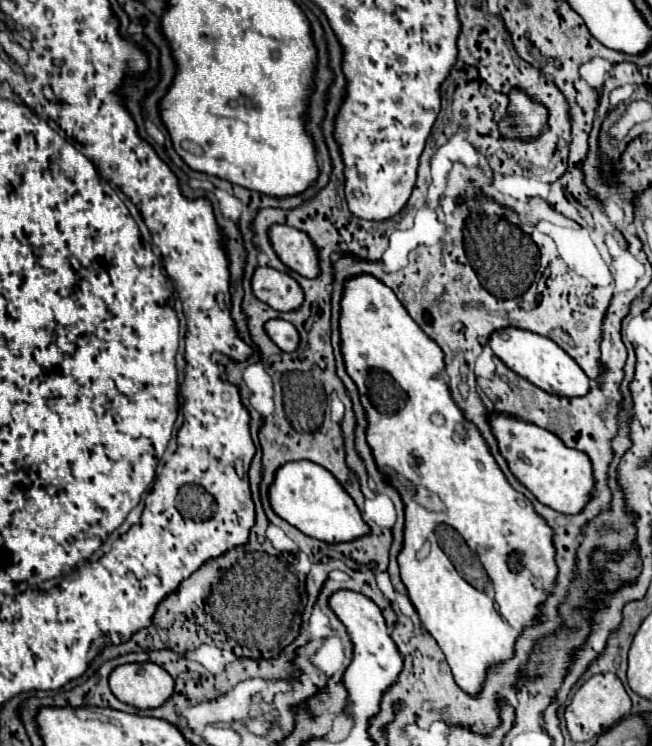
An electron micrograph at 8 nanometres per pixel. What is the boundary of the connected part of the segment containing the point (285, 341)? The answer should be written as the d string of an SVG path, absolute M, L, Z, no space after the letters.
M269 319L265 325L265 333L281 351L295 351L299 345L297 329L285 319Z

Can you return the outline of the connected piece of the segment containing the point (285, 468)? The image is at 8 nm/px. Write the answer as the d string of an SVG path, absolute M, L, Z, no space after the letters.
M289 461L281 465L275 471L275 479L269 487L269 503L273 511L289 525L325 543L351 541L369 533L357 505L351 501L351 497L347 497L339 481L335 481L327 469L313 461Z

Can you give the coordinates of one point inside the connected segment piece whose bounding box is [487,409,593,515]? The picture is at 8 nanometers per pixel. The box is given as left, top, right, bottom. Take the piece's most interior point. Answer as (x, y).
(561, 478)

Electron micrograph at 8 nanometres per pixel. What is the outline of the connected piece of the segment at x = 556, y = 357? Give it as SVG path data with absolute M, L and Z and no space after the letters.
M503 327L491 333L487 345L511 371L525 377L527 381L531 381L533 385L541 387L547 393L575 397L585 395L589 391L589 377L581 371L581 367L557 343L543 335L517 327Z

